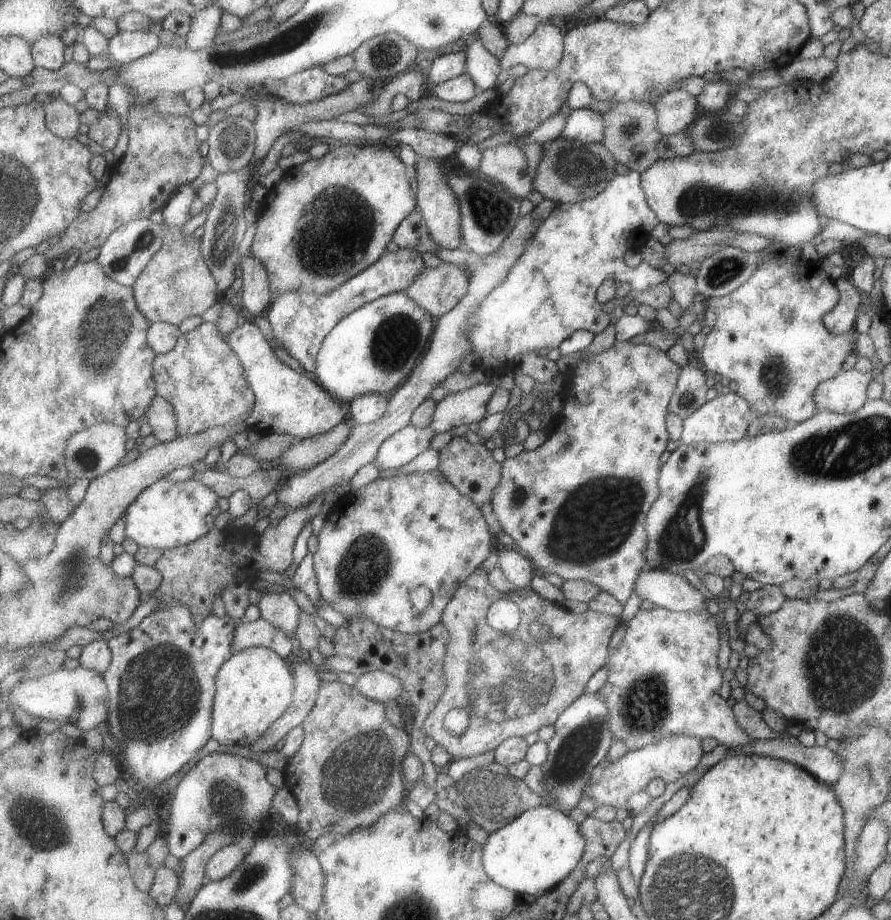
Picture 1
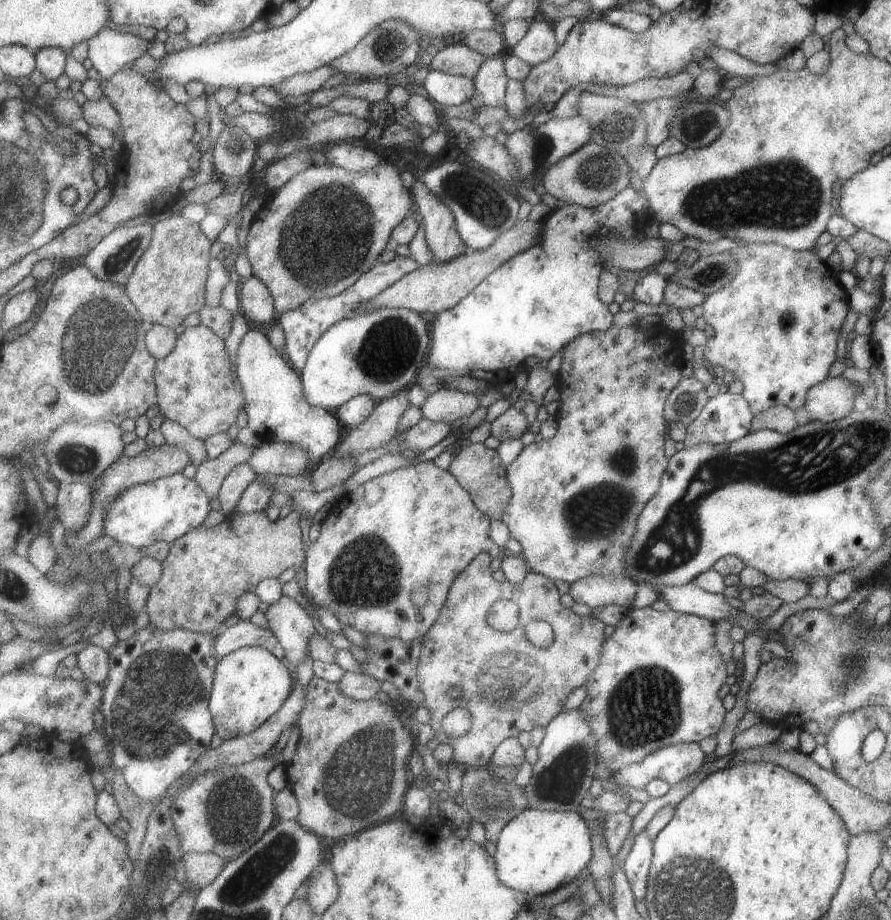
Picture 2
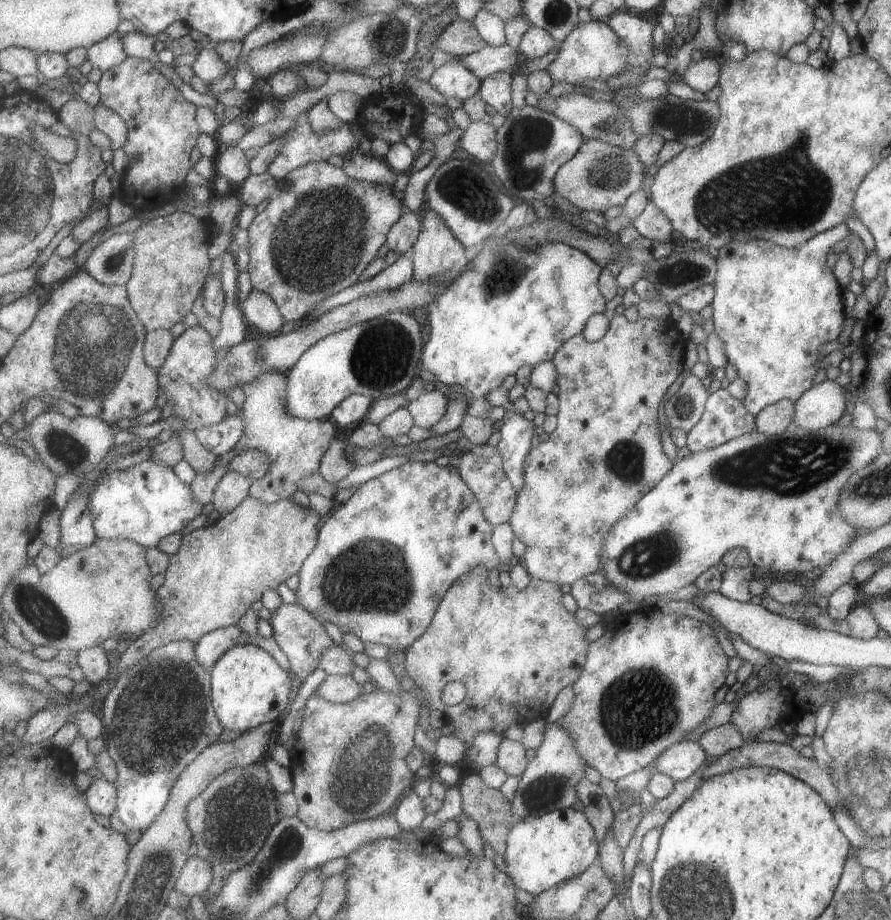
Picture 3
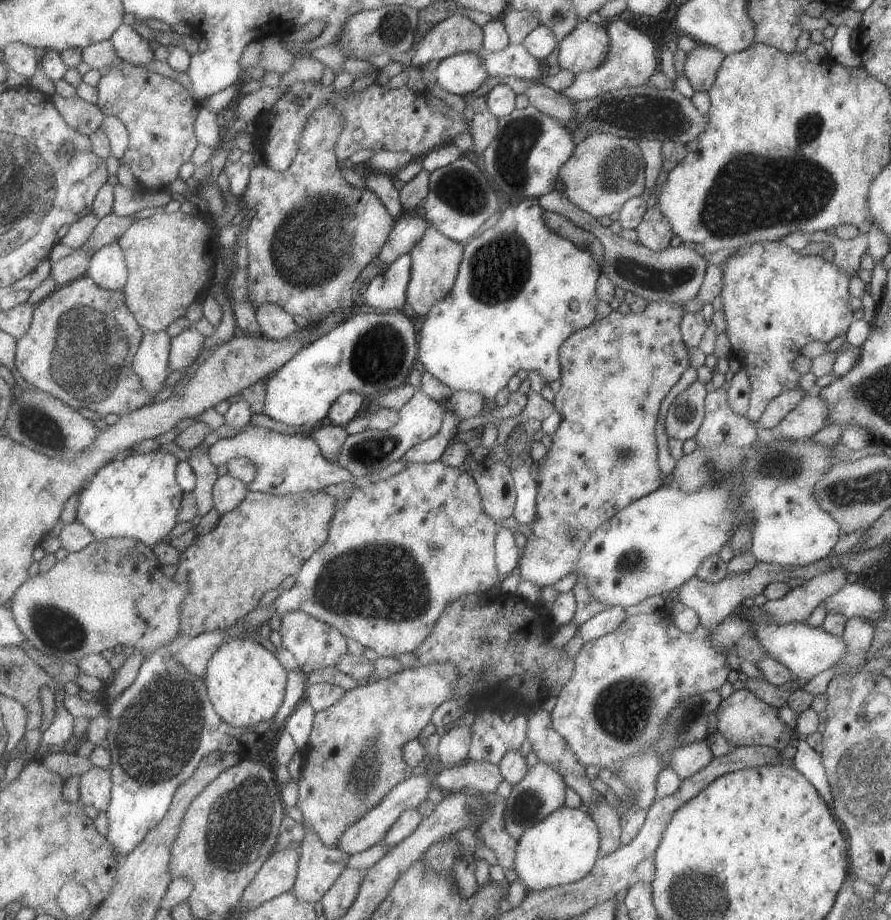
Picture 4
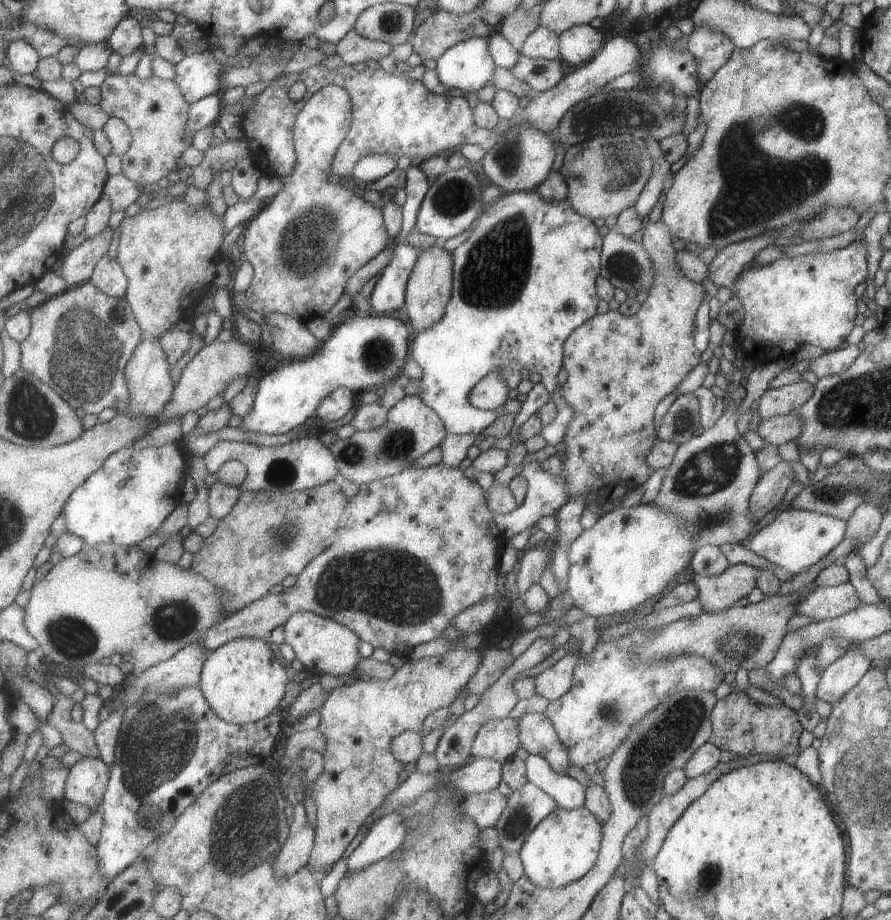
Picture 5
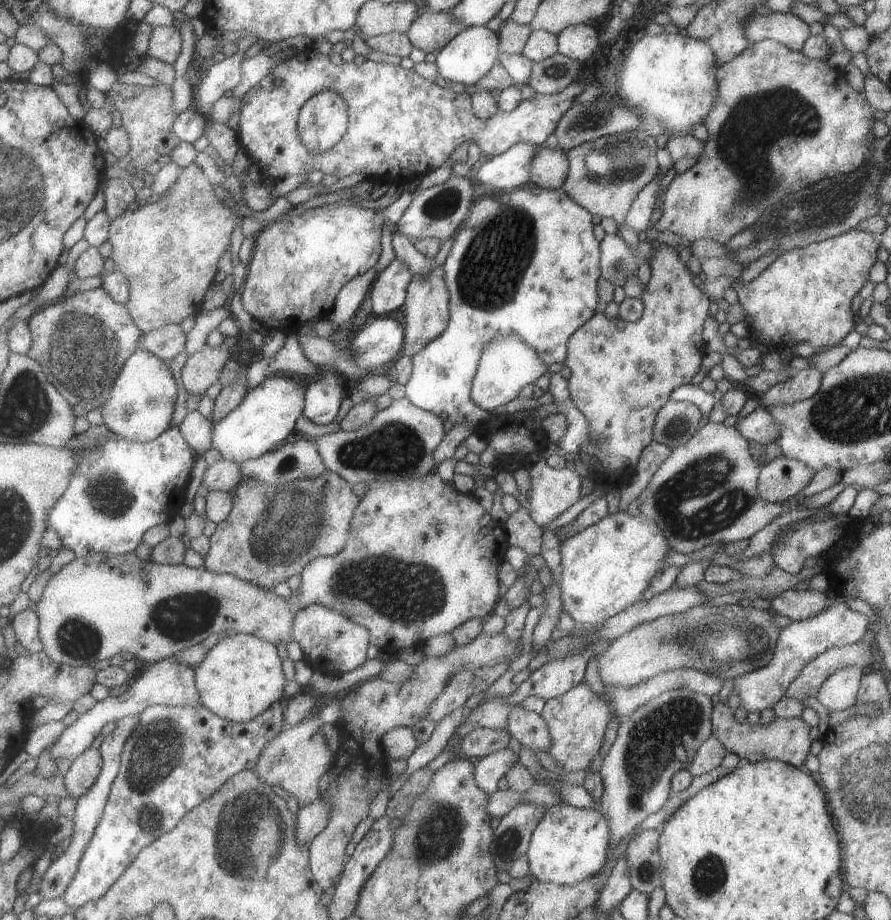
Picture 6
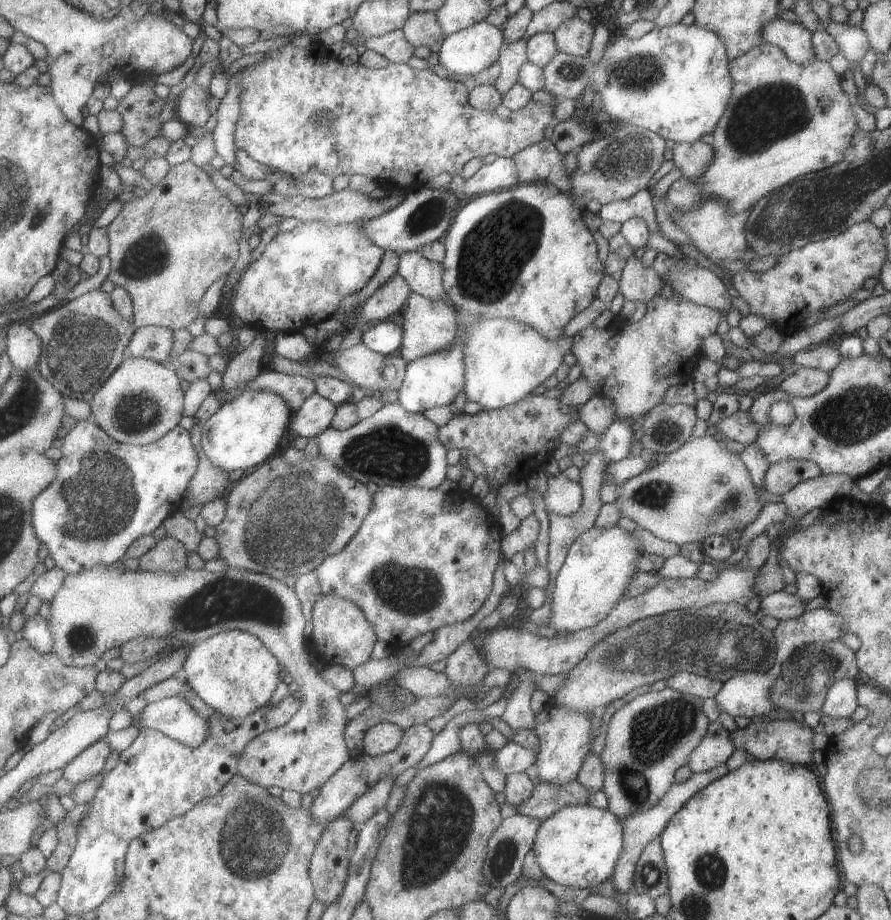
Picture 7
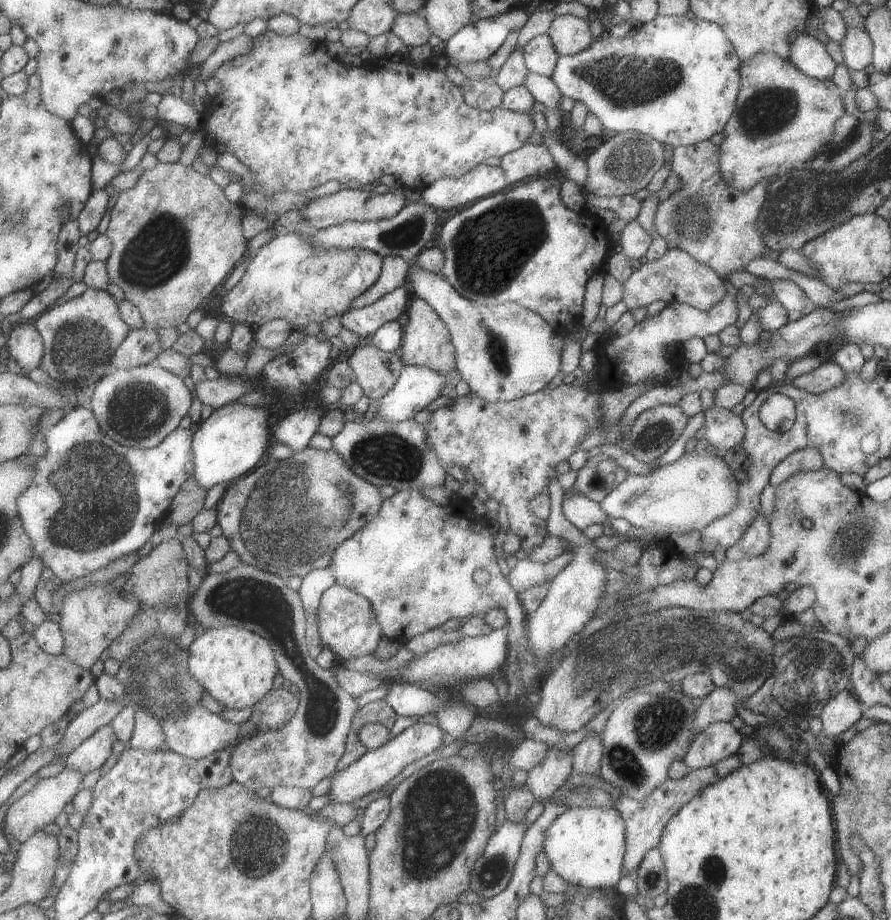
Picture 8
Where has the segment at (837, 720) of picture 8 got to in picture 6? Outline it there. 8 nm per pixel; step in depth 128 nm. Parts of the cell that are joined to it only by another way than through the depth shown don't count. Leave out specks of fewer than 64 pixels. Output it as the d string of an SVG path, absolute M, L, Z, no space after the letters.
M859 666L840 667L820 685L815 697L828 711L850 708L855 704L855 698L866 671Z

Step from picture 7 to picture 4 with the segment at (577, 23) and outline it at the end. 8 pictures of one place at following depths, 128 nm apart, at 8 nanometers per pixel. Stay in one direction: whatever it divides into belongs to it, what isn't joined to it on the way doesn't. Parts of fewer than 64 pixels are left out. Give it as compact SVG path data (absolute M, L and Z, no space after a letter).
M579 21L576 30L561 41L554 66L571 70L576 75L593 71L607 60L610 50L611 38L604 23Z

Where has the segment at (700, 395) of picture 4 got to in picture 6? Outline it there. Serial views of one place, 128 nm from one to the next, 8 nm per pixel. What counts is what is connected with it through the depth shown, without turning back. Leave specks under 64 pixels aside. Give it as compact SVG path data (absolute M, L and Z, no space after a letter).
M670 399L655 418L653 440L674 450L694 436L702 416L693 402Z

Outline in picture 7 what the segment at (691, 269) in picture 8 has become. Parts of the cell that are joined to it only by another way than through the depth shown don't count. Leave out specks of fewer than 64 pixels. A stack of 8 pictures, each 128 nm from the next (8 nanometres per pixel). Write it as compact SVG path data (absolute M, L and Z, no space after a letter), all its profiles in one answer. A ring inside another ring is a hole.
M635 253L627 260L619 280L619 291L626 300L647 303L663 284L653 268L645 268L640 259L640 253ZM683 259L668 274L668 283L674 291L699 305L721 313L732 308L732 297L725 280L710 269L699 266L694 260Z

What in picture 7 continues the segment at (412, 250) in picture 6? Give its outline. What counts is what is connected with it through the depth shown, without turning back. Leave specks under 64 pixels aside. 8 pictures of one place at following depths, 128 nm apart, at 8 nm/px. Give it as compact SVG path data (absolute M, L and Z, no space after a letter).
M421 251L405 252L400 255L398 272L408 280L414 291L431 299L446 299L453 302L443 279L443 262L431 261Z

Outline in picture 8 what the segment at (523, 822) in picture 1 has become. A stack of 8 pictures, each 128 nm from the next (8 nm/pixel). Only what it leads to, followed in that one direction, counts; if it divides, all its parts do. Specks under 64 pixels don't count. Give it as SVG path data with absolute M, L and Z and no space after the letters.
M572 807L558 817L548 829L545 851L549 854L553 870L573 886L604 889L616 886L623 876L625 858L625 819L617 808Z

